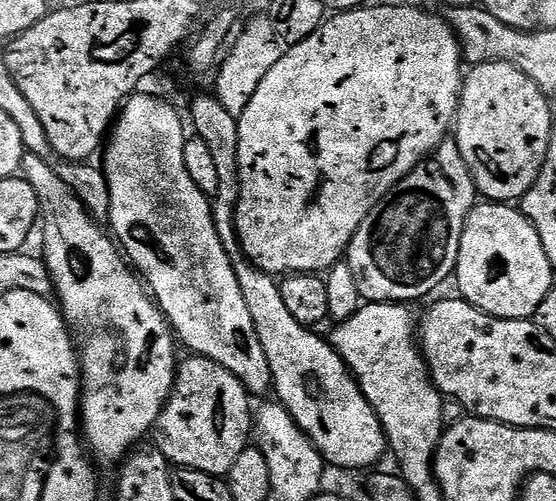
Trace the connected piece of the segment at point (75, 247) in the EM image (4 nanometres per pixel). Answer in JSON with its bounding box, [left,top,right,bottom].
[22,154,178,466]

